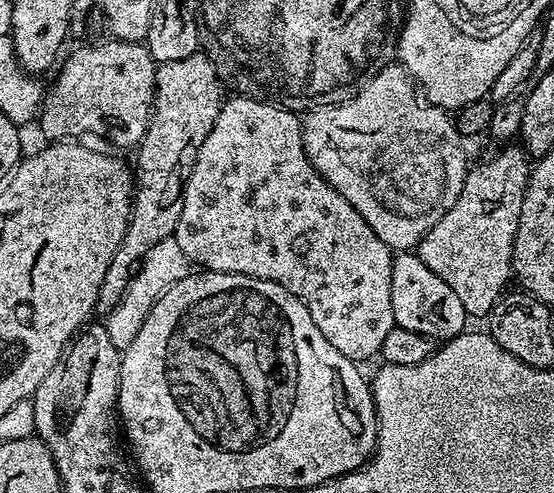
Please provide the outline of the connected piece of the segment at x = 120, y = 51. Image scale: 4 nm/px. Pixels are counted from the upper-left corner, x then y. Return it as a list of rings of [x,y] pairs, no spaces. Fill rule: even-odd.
[[[108,39],[102,44],[86,43],[84,46],[77,46],[69,57],[66,55],[60,61],[56,69],[57,77],[54,78],[53,85],[47,88],[41,101],[39,125],[41,124],[41,132],[46,136],[46,141],[61,142],[66,138],[85,138],[88,132],[101,136],[104,132],[113,132],[117,128],[117,140],[123,147],[133,150],[141,143],[149,125],[149,115],[153,112],[158,63],[151,58],[144,43]]]

